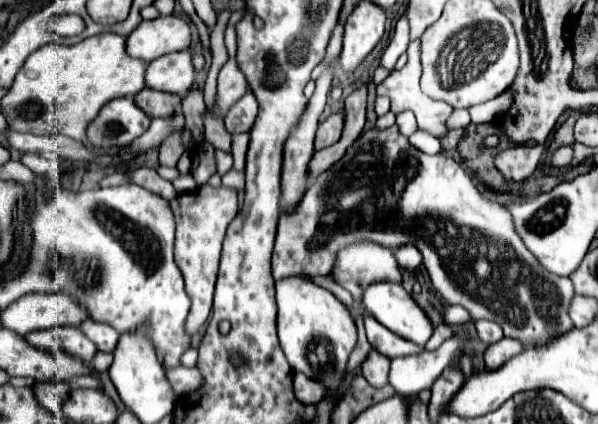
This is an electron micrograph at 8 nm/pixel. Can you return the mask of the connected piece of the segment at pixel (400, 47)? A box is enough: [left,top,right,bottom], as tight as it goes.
[380,17,408,71]

